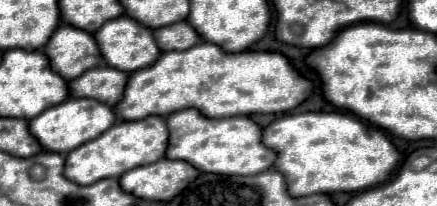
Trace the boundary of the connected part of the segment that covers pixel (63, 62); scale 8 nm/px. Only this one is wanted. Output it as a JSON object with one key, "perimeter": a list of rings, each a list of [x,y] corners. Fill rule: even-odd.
{"perimeter":[[[68,24],[58,26],[44,54],[50,58],[52,70],[66,80],[76,80],[84,72],[104,64],[94,34],[80,32],[80,28],[68,28]]]}

